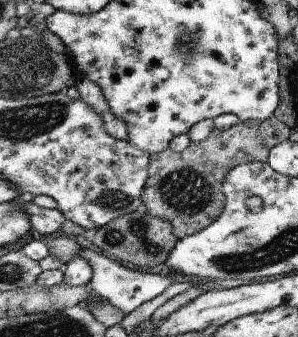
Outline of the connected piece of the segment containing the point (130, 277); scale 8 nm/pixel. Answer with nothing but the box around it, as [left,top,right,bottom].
[78,248,180,316]

